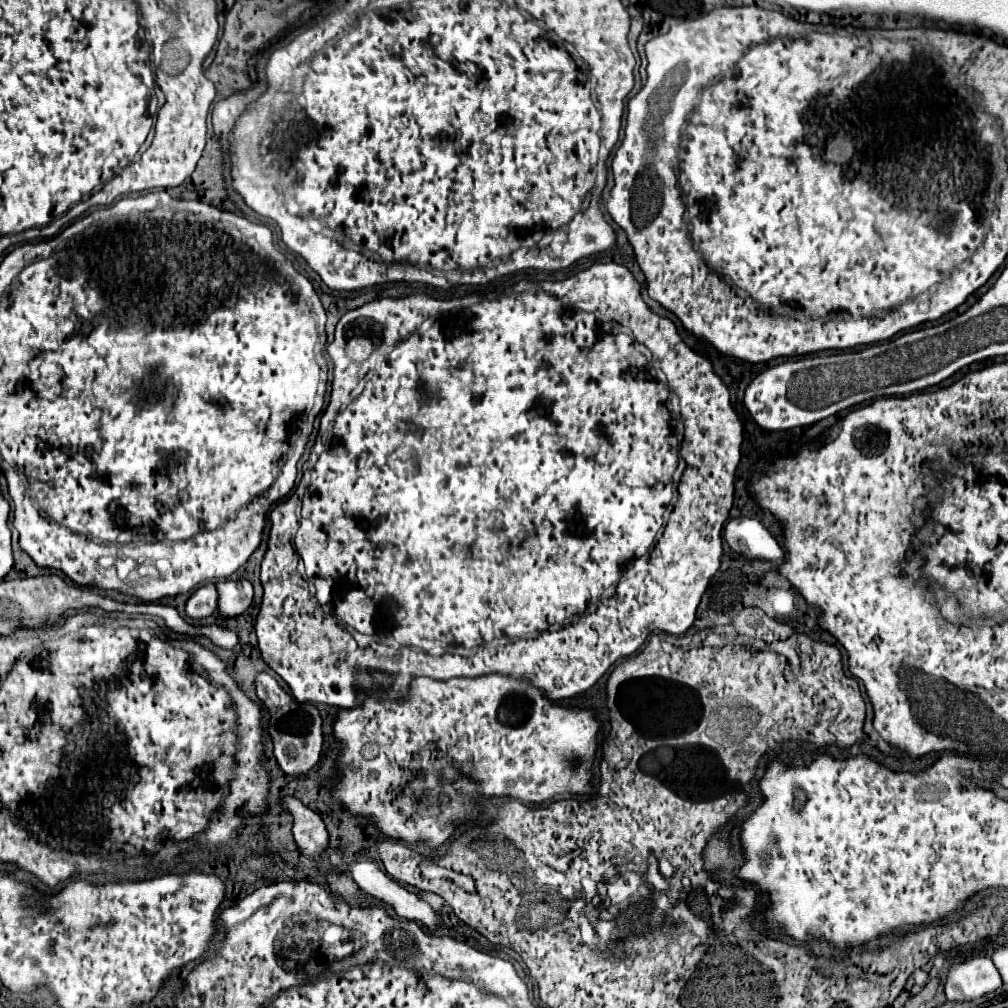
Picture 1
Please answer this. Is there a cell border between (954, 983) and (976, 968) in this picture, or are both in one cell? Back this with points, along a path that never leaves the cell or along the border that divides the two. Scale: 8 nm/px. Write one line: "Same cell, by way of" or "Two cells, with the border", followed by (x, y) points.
Same cell, by way of (964, 971)

